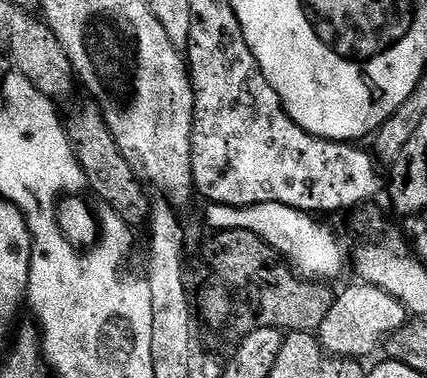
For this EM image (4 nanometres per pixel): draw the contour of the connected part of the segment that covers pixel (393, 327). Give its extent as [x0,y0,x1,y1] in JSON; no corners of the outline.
[318,282,410,361]

